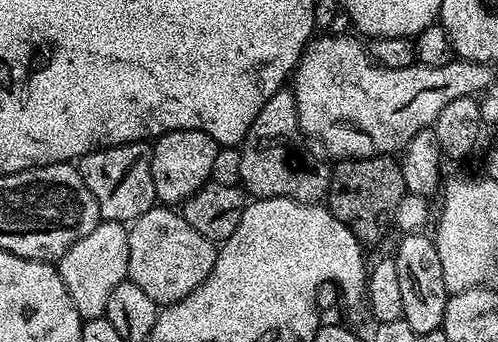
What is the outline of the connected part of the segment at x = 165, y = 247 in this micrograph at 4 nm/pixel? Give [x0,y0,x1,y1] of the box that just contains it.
[127,207,217,307]

